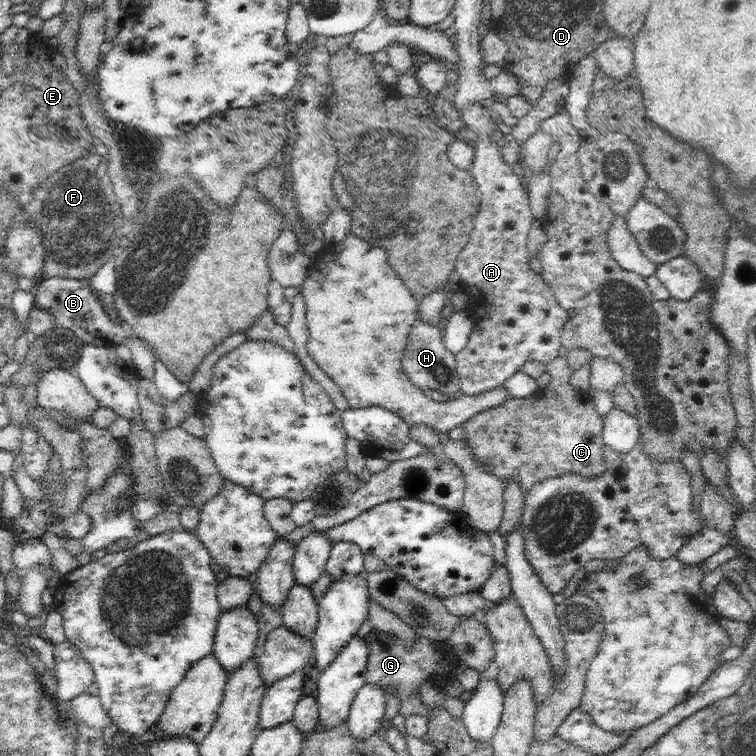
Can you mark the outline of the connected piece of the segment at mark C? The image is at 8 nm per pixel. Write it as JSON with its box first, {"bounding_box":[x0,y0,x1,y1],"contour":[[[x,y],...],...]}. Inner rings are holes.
{"bounding_box":[464,355,608,494],"contour":[[[558,355],[546,368],[552,382],[535,394],[534,410],[524,412],[528,414],[526,420],[532,424],[520,424],[524,399],[512,402],[512,396],[495,408],[475,414],[464,424],[466,438],[474,449],[478,465],[494,473],[503,484],[508,479],[518,479],[525,494],[537,482],[564,473],[599,477],[608,465],[604,458],[603,418],[590,393],[570,386],[575,371],[570,368],[566,357]]]}

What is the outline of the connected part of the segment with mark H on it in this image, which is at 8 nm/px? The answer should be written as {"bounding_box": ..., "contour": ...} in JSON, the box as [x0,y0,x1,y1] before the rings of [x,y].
{"bounding_box":[401,315,461,396],"contour":[[[418,315],[418,320],[408,335],[408,343],[401,361],[402,371],[410,378],[412,384],[422,391],[432,389],[454,396],[461,392],[461,384],[456,373],[455,353],[446,348],[442,338],[442,325],[424,322]]]}

